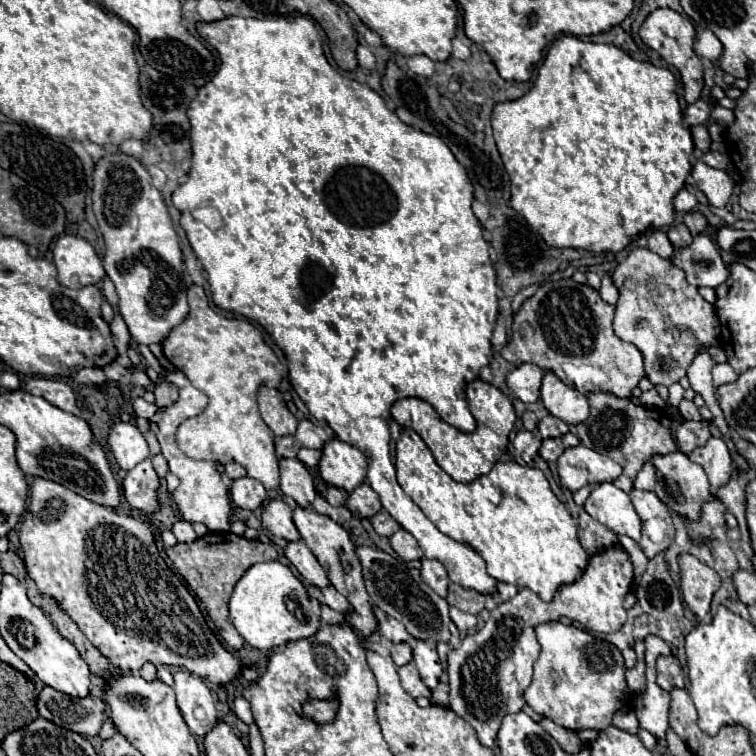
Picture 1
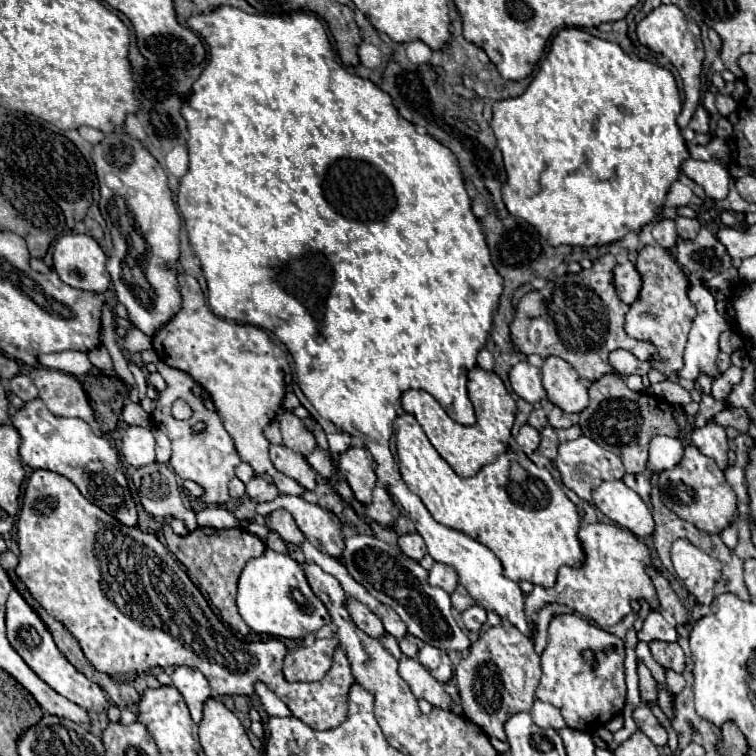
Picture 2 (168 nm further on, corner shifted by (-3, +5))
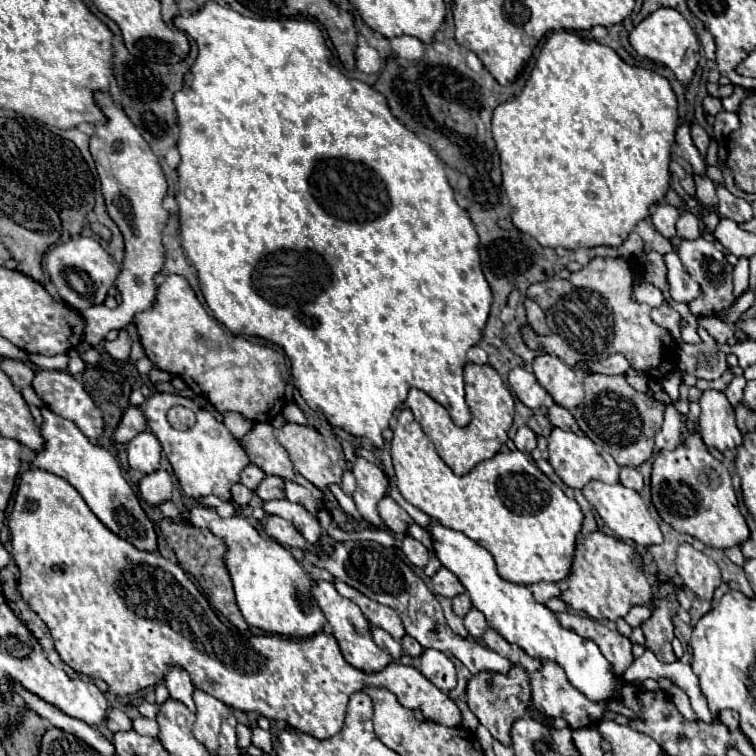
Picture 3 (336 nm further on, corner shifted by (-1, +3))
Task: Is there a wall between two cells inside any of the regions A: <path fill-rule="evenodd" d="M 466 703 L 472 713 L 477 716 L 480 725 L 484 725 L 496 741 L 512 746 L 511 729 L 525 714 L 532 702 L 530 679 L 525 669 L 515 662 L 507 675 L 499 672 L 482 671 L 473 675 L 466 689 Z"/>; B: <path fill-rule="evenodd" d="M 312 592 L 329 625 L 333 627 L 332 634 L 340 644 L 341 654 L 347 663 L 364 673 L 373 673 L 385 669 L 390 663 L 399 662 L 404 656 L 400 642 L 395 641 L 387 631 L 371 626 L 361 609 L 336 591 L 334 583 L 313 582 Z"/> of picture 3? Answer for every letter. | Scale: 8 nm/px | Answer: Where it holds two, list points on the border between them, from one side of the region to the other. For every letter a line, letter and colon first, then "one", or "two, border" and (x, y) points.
A: one
B: two, border (371, 626), (372, 639), (394, 661)

